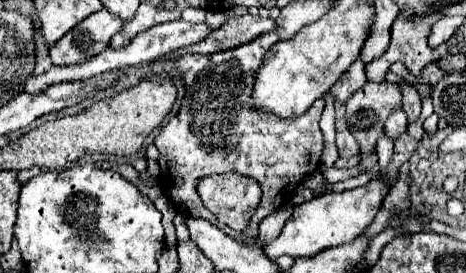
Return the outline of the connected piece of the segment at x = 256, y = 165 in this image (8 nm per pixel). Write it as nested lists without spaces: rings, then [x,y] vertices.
[[[269,31],[235,49],[213,55],[179,57],[177,71],[185,83],[181,111],[155,137],[155,147],[161,153],[159,169],[163,171],[163,189],[167,191],[171,203],[187,215],[203,217],[217,225],[215,215],[203,205],[195,189],[195,183],[213,171],[239,171],[259,181],[263,199],[245,229],[245,241],[257,235],[257,227],[263,217],[271,215],[293,197],[303,179],[319,167],[323,153],[323,133],[319,129],[319,119],[325,107],[323,97],[317,99],[305,115],[287,119],[273,113],[261,113],[251,107],[255,71],[273,43],[275,31]]]

